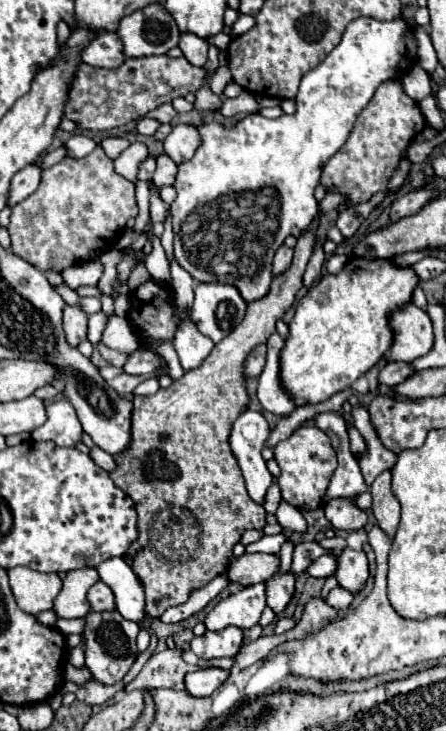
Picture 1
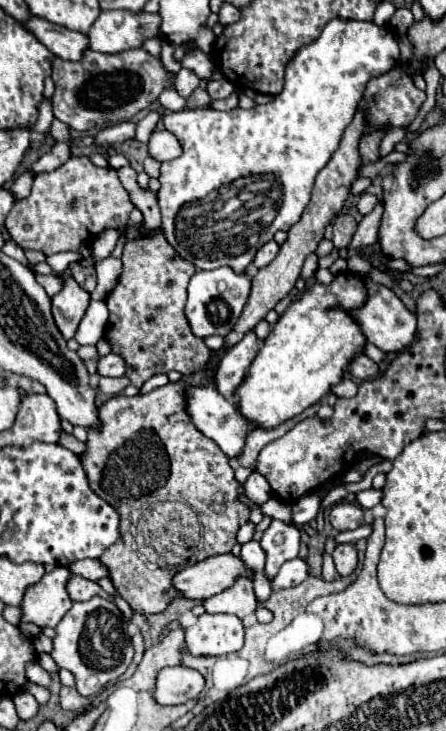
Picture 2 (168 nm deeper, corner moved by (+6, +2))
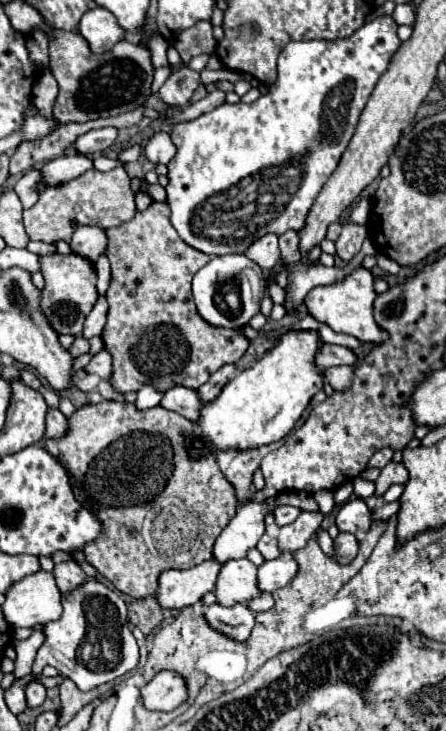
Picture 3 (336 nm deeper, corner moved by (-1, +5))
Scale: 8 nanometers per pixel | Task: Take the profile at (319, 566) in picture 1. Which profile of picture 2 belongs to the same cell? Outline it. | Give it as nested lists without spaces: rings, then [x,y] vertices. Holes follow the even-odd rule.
[[[296,557],[292,561],[286,561],[280,567],[278,575],[270,581],[270,585],[272,585],[272,589],[288,589],[288,587],[302,583],[306,577],[308,577],[308,563],[302,561],[300,557]]]

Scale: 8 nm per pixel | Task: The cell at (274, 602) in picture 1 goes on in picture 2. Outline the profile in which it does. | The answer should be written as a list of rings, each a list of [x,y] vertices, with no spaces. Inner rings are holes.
[[[272,521],[260,539],[260,547],[266,553],[266,575],[272,579],[284,561],[298,557],[300,529],[284,525],[284,521]]]

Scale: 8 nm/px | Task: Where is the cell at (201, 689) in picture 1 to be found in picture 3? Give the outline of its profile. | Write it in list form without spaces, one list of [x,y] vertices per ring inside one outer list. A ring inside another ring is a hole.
[[[163,670],[141,690],[141,694],[147,710],[167,712],[187,700],[187,684],[179,672]]]

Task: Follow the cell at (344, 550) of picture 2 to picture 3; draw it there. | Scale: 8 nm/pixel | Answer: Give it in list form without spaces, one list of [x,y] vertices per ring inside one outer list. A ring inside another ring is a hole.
[[[339,534],[335,538],[335,560],[339,564],[351,564],[357,556],[357,538],[353,534]]]

